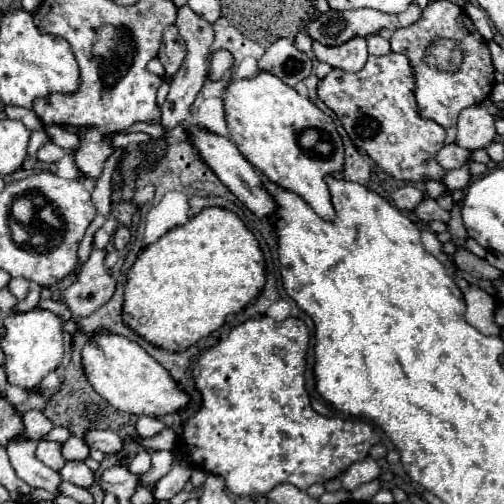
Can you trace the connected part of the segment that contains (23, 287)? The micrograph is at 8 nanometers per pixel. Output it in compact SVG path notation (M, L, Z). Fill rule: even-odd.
M12 278L6 288L8 288L18 300L24 300L26 294L28 294L28 290L30 290L30 282L28 282L26 278Z

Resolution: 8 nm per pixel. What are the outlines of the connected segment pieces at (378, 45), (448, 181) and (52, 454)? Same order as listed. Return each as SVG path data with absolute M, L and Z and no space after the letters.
M372 34L366 38L368 40L368 52L382 56L382 54L390 54L390 42L384 40L380 34Z
M470 160L462 166L462 168L456 168L456 170L450 170L446 176L444 176L444 184L448 186L448 190L452 192L452 190L456 190L456 188L460 188L460 190L464 190L468 184L470 184L470 180L472 180L472 174L470 174Z
M40 440L38 442L38 450L36 450L36 458L42 464L46 464L48 468L58 470L58 468L62 468L62 464L66 464L66 460L64 460L60 450L62 450L60 442L44 442L44 440Z

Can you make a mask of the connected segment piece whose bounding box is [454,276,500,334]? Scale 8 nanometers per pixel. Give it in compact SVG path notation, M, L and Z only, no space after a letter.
M456 276L454 282L462 290L462 294L466 292L466 322L478 328L482 334L498 334L500 328L494 322L494 312L496 312L494 296L486 294L476 284L468 284L460 276Z

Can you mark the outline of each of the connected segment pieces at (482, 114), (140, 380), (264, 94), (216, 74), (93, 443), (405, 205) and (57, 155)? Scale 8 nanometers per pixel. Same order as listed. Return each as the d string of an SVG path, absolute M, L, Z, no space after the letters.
M492 100L464 108L456 124L456 144L466 150L486 148L496 138L496 118L500 118L500 108Z
M94 334L90 342L82 348L82 366L92 388L120 412L132 416L160 418L178 412L190 404L190 396L172 380L170 372L140 344L124 336Z
M260 72L252 80L232 82L224 98L224 112L232 142L258 172L300 196L320 218L334 220L324 176L338 176L342 172L344 146L328 114L276 76L270 76L270 72Z
M218 50L218 52L210 58L210 68L208 68L210 78L212 78L212 80L220 80L220 78L230 70L230 66L232 66L232 56L230 56L230 52Z
M86 430L84 444L90 448L98 448L106 454L122 452L122 440L112 430Z
M402 186L392 192L392 200L400 210L414 210L424 200L424 194L414 186Z
M46 142L44 146L38 148L36 158L42 160L42 162L58 162L64 154L66 154L66 152L64 152L60 146L56 146L56 144L52 144L52 142Z

